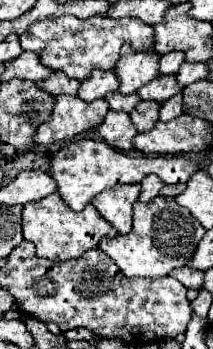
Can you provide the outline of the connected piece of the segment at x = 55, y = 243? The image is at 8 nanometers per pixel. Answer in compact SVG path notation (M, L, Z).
M59 193L47 195L47 199L23 205L23 237L37 247L37 255L53 261L67 261L81 257L85 251L95 249L103 237L115 237L117 231L97 213L93 205L83 211L71 211Z

